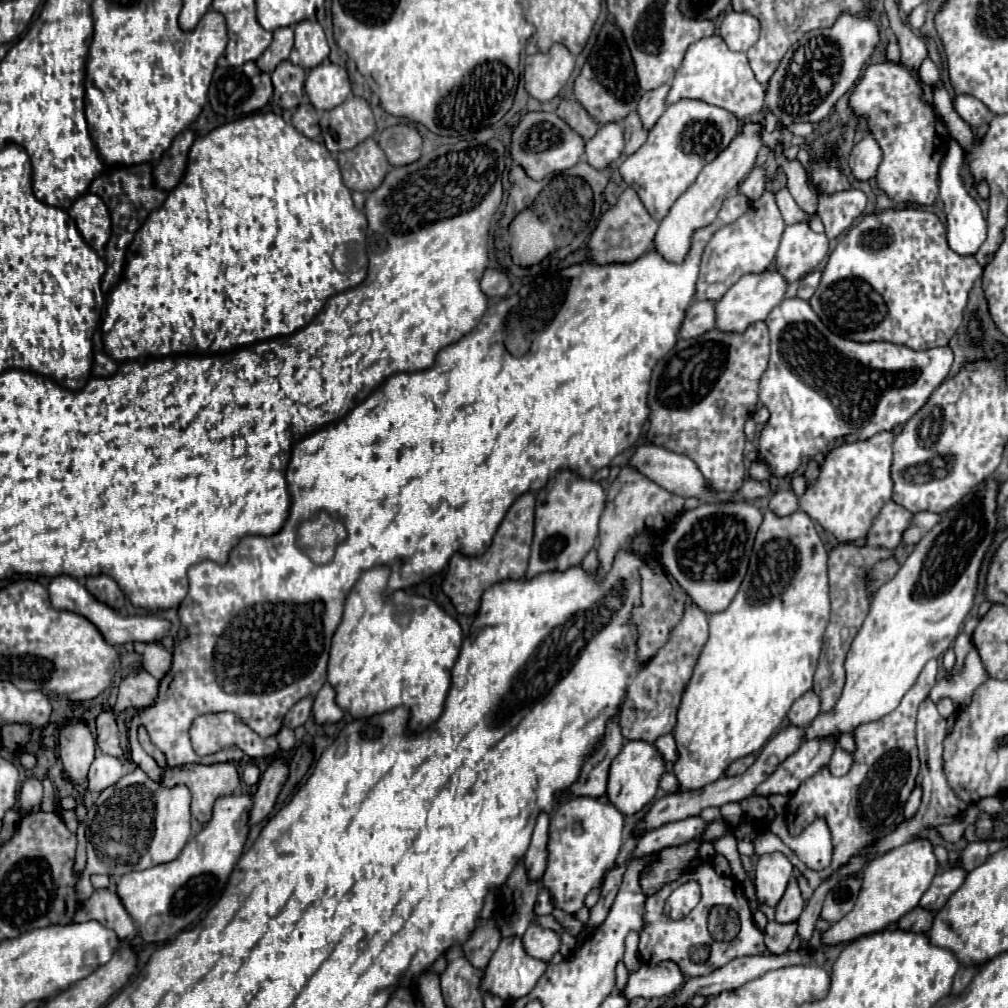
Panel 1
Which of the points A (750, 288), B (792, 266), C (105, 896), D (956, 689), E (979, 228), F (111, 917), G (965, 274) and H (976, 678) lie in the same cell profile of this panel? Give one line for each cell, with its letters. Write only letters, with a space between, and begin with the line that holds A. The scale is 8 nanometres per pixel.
A
B
C F
D H
E
G

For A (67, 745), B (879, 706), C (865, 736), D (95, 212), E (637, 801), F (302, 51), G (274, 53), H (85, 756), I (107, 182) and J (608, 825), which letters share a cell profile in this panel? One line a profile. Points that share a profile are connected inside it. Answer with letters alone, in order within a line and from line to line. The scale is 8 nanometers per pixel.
A H
B
C
D
E
F
G
I
J

